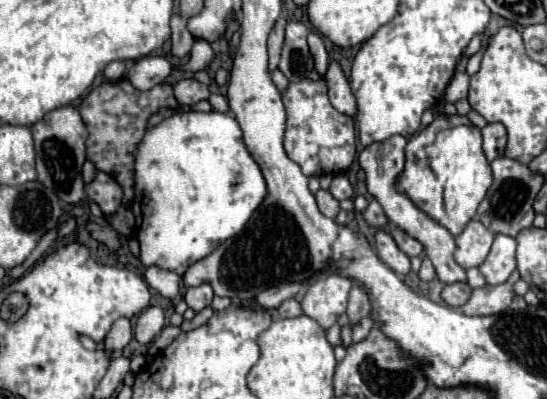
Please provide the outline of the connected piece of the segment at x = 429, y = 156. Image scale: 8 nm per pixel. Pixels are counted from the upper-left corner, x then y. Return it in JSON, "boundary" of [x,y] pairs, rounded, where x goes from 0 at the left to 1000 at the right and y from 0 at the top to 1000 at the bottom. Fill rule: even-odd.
{"boundary":[[[810,288],[799,293],[788,313],[759,333],[740,368],[740,419],[726,444],[726,479],[744,489],[773,534],[781,534],[792,554],[810,564],[824,589],[839,589],[850,564],[868,544],[876,509],[883,504],[890,474],[898,464],[898,424],[879,373],[879,328],[857,308],[854,293],[839,288]]]}

